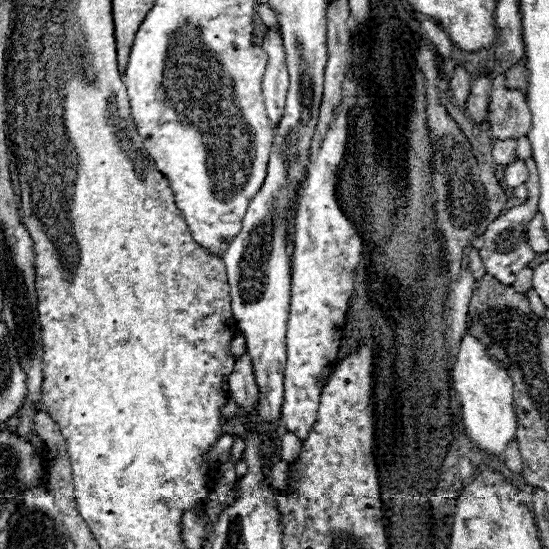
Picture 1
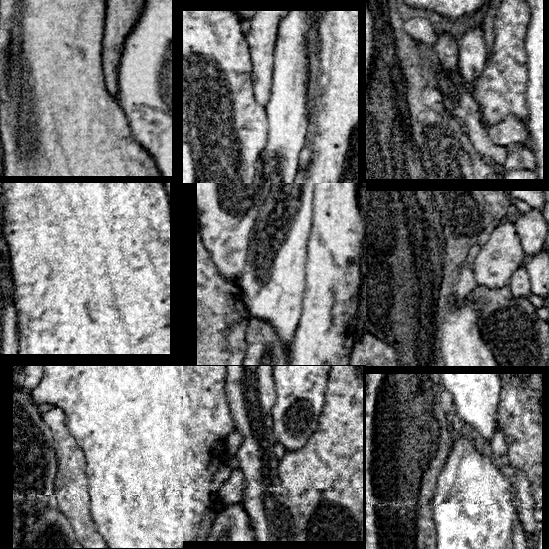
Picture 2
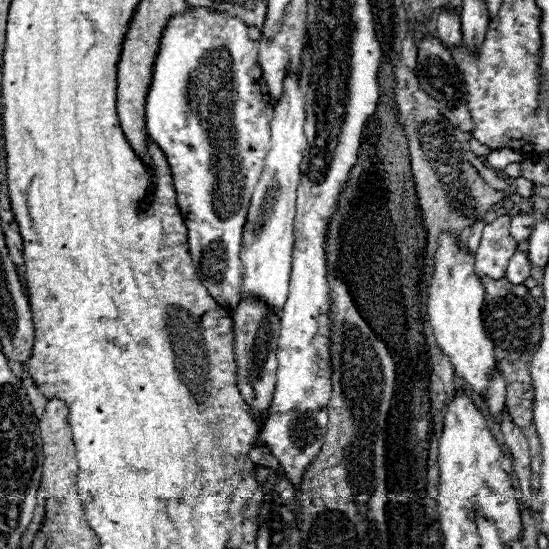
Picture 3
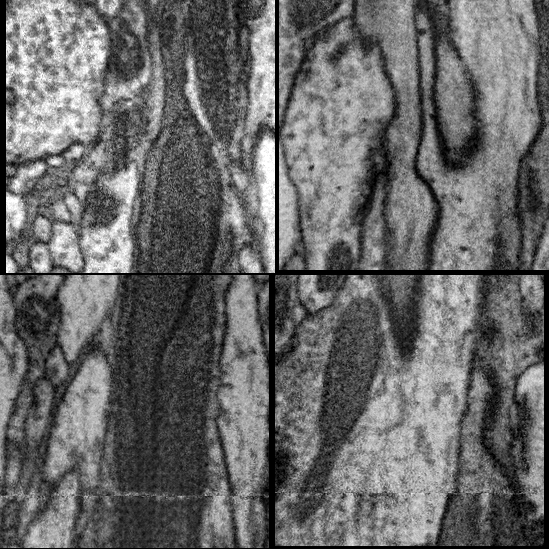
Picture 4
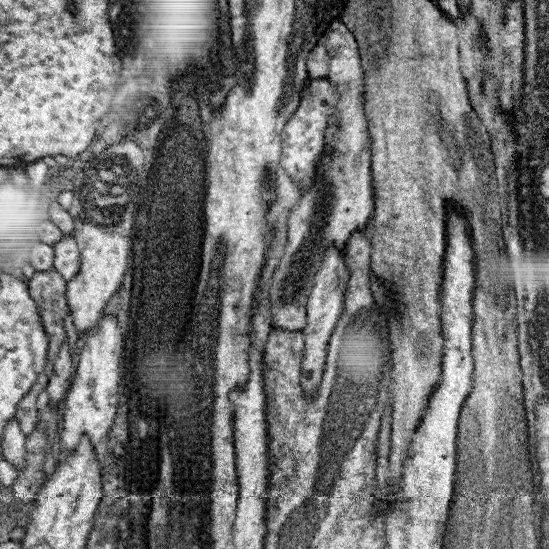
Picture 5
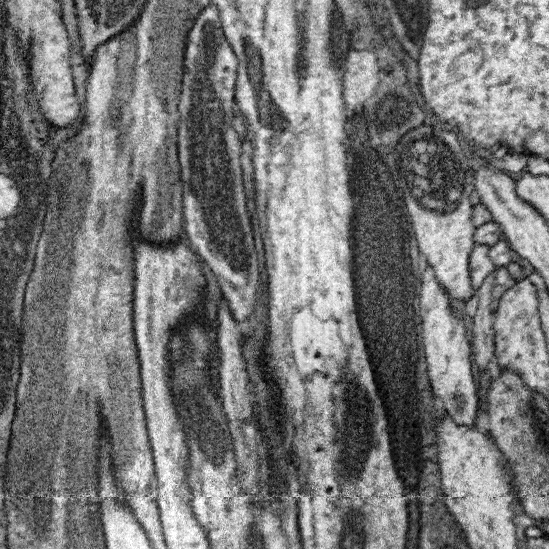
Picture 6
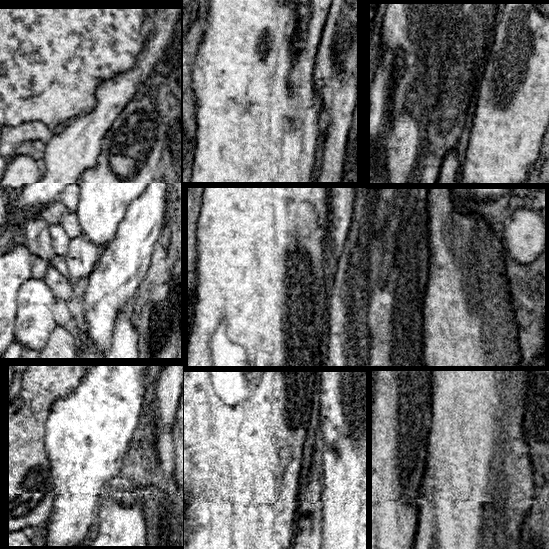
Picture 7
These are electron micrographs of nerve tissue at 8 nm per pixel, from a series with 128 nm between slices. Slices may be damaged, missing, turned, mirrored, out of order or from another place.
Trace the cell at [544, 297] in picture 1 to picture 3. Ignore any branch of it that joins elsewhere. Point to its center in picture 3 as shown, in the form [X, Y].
[540, 244]

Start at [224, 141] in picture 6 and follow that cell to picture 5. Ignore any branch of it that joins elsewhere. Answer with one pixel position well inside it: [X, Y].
[339, 202]

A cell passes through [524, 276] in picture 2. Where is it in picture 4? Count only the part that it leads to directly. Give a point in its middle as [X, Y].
[39, 259]

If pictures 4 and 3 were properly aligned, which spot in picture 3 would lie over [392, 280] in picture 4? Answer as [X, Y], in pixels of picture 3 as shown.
[151, 284]

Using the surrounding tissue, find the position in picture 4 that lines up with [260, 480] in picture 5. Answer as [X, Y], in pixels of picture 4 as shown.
[254, 479]

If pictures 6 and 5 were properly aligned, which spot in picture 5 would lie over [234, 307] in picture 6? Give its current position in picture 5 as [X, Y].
[314, 307]

